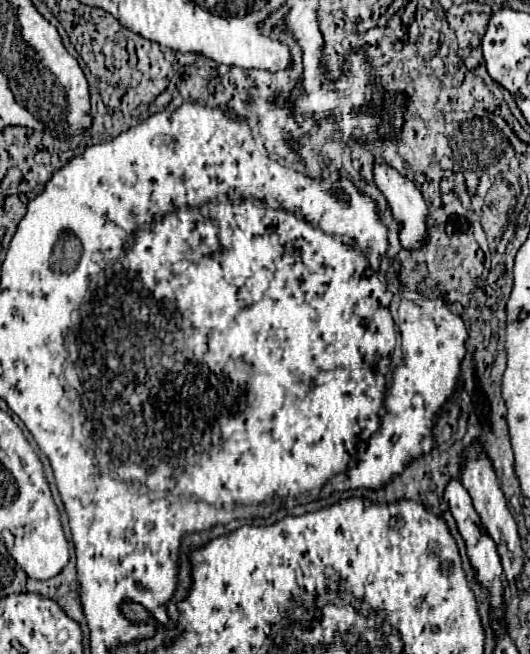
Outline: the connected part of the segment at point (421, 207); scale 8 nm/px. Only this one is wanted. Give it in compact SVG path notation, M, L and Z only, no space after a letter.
M375 165L375 183L385 195L389 209L393 213L393 219L399 223L399 241L405 251L417 251L423 247L427 239L427 215L429 209L421 197L421 191L415 187L415 183L403 175L399 175L393 167L389 165Z

